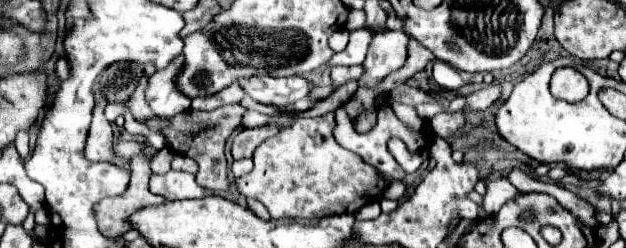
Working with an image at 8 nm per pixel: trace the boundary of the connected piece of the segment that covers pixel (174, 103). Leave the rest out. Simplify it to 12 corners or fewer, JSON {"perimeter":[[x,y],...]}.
{"perimeter":[[183,55],[149,77],[145,99],[153,115],[173,117],[191,107],[175,87]]}

